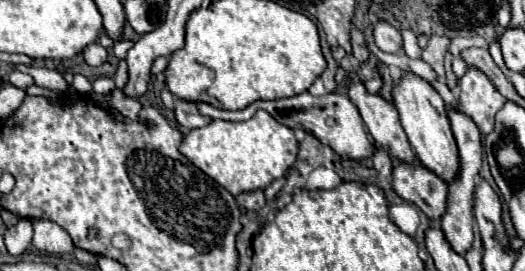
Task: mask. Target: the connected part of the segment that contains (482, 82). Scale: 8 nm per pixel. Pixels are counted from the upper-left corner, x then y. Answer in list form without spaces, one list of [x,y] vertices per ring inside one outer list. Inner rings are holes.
[[[470,69],[460,81],[460,111],[468,115],[482,135],[494,131],[494,117],[504,107],[506,99],[496,91],[490,79]]]

